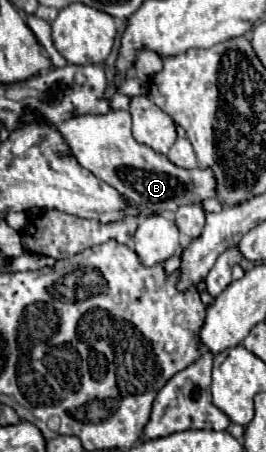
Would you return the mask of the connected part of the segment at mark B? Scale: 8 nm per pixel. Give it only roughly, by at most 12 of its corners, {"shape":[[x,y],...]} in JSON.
{"shape":[[129,111],[59,125],[77,161],[157,213],[215,197],[213,171],[137,143]]}

